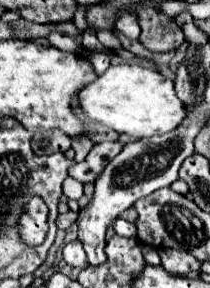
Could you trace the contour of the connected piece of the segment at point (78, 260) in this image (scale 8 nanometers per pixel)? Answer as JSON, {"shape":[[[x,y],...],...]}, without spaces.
{"shape":[[[71,241],[63,247],[63,261],[71,267],[85,267],[87,265],[87,257],[83,251],[83,245],[79,241]]]}

